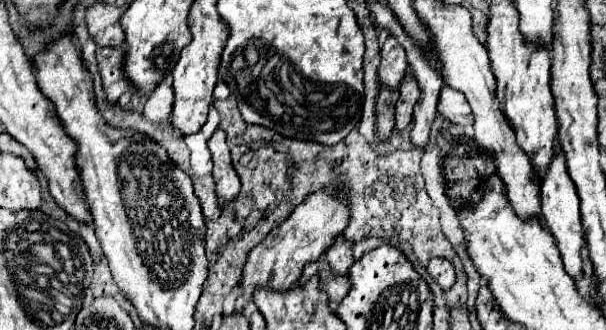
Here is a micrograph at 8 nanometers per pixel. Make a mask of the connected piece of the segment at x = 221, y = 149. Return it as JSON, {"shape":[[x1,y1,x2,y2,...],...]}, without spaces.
{"shape":[[218,128,212,134,212,138,208,140,208,148,210,148,212,160,214,160,212,176,216,180,216,192,218,192,220,200,236,198,236,194,240,192,240,178,232,166,230,150,226,144,226,132]]}

